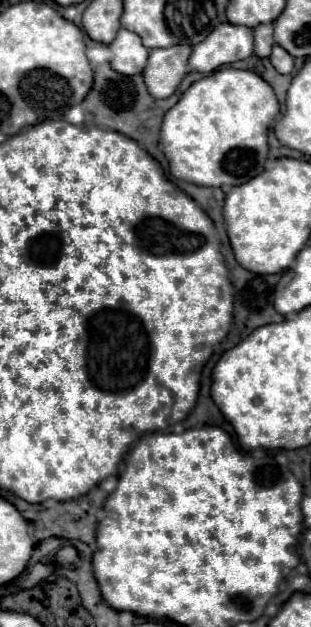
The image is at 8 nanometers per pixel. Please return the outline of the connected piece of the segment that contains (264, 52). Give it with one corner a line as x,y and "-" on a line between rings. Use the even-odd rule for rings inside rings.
257,25
253,33
255,33
255,55
269,57
273,47
273,25

